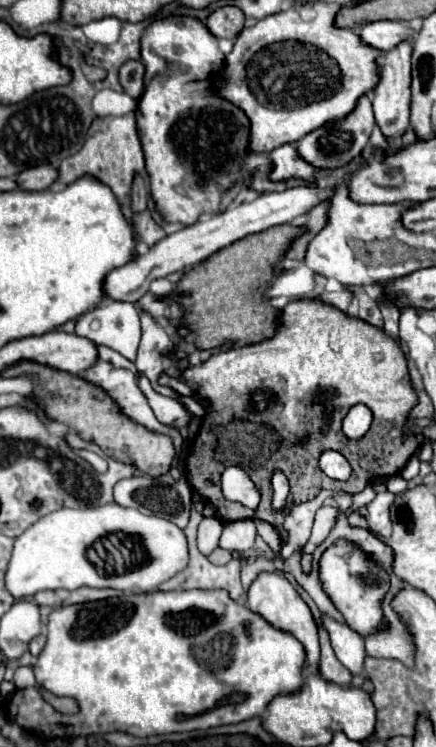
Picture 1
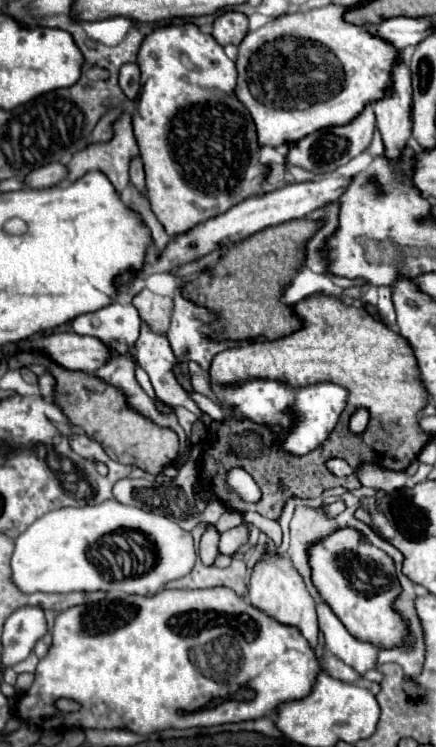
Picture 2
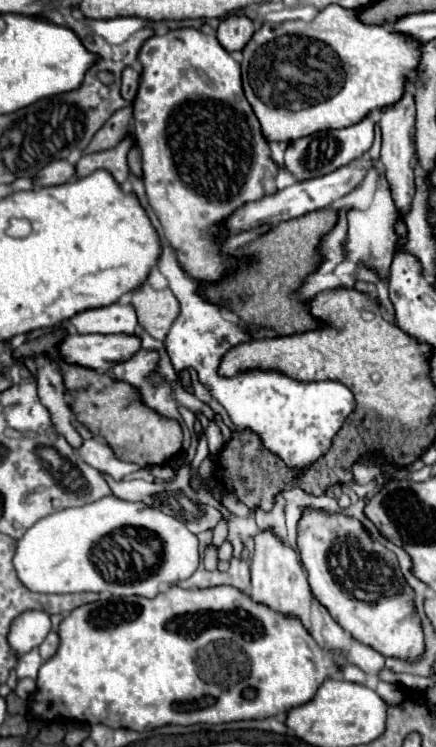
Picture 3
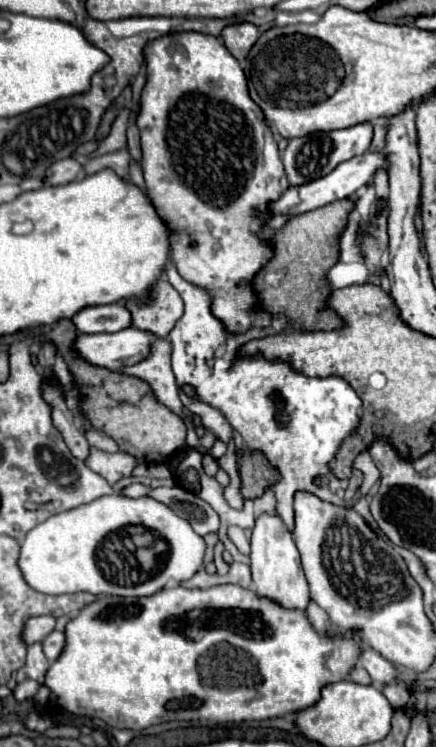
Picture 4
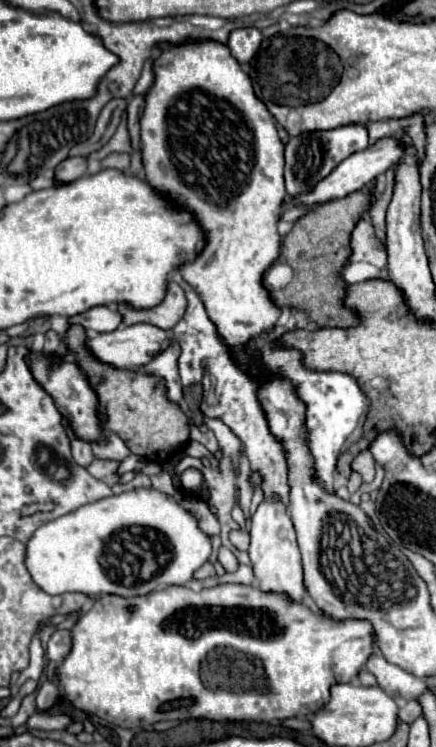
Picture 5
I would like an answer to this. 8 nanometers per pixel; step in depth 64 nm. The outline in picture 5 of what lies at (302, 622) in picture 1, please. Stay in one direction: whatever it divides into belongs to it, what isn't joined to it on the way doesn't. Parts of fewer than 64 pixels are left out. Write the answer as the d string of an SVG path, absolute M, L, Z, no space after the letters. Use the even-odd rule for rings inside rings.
M266 498L258 510L252 514L252 526L250 526L250 560L254 568L254 576L258 582L258 588L264 592L286 592L292 600L302 602L302 596L306 594L304 582L302 582L302 564L300 564L300 550L296 544L296 532L292 526L292 520L286 512L286 506L280 498Z

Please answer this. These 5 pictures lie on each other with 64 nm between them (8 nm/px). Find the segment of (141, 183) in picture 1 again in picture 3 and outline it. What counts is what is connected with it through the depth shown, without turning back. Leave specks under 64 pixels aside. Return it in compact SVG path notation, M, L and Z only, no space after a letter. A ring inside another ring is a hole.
M132 144L132 150L128 152L128 166L130 166L130 172L136 174L136 176L142 176L142 158L140 158L140 150L136 144Z

